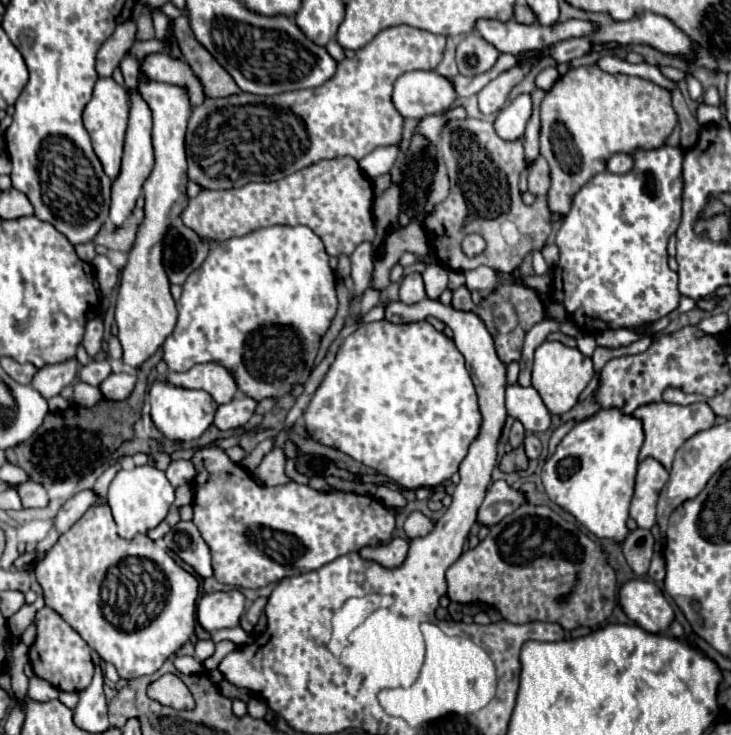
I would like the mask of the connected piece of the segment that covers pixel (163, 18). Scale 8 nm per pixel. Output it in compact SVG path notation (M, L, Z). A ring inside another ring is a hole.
M155 8L152 10L152 21L155 29L155 37L161 39L168 29L169 18L159 9Z

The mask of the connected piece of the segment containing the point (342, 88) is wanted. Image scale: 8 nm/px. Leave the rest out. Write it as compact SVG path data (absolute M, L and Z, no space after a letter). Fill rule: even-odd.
M397 25L383 29L369 45L361 47L355 57L345 57L337 63L337 73L317 89L303 89L293 93L279 93L261 97L251 93L237 93L221 99L205 99L193 107L185 135L185 149L189 161L189 179L205 189L233 189L251 181L277 181L321 159L349 155L363 159L375 147L395 145L401 141L405 119L393 109L393 85L397 77L407 71L435 69L443 57L445 37L417 27Z

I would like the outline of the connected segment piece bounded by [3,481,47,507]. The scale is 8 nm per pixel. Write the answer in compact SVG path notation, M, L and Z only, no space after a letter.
M25 481L19 485L3 485L5 489L17 489L23 507L45 507L47 505L47 493L43 489L43 485L33 483L33 481Z

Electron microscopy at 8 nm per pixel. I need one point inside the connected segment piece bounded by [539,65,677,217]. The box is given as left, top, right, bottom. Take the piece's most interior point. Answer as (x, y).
(588, 115)

